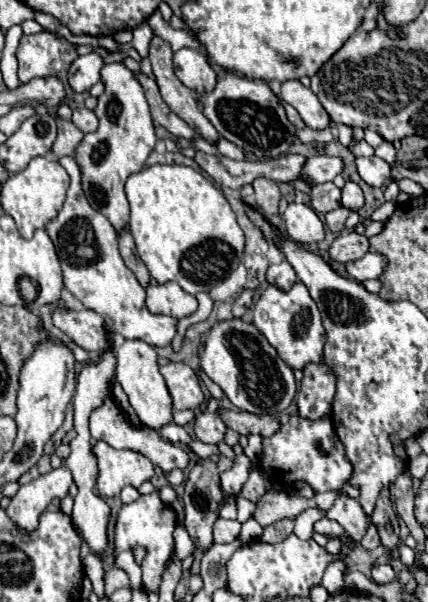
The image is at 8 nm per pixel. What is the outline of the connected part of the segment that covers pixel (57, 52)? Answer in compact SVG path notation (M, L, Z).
M52 31L22 35L16 51L18 79L28 83L32 77L66 77L66 71L76 55L74 47Z

